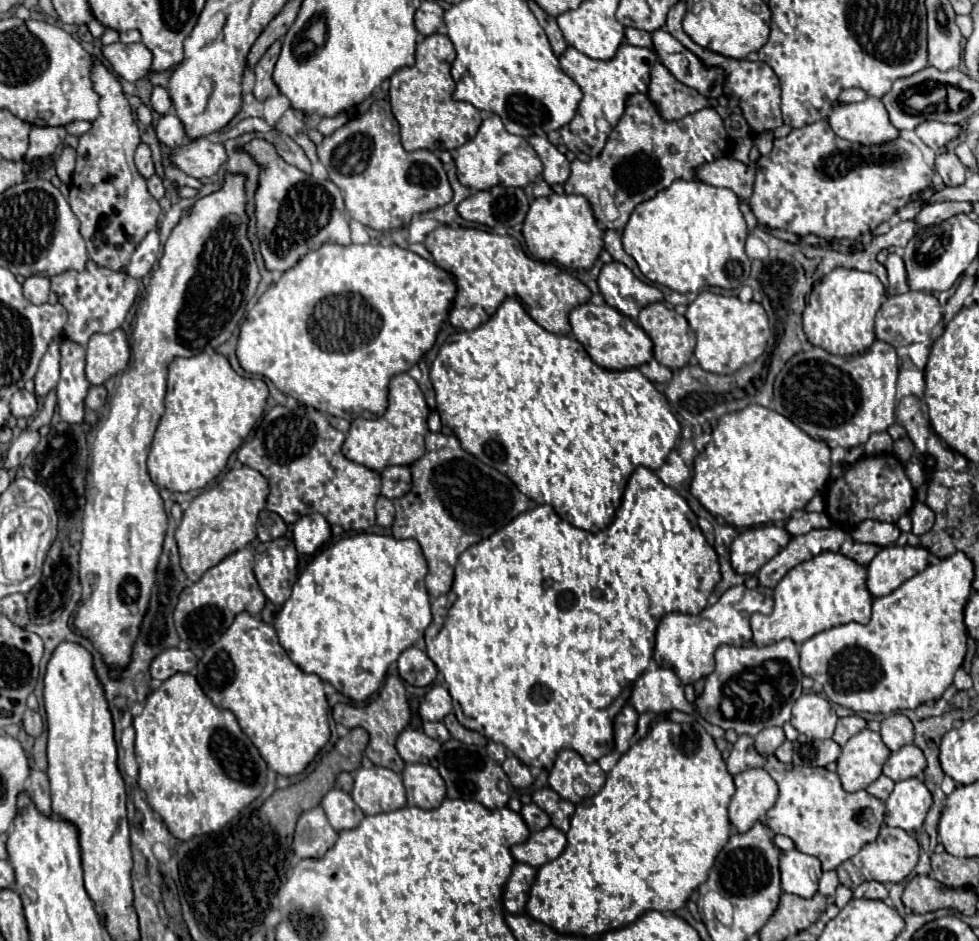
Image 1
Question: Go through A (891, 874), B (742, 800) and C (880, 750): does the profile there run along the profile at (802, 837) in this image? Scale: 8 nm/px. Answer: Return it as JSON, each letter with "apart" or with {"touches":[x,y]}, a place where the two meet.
{"A":{"touches":[861,848]},"B":{"touches":[777,789]},"C":{"touches":[843,788]}}

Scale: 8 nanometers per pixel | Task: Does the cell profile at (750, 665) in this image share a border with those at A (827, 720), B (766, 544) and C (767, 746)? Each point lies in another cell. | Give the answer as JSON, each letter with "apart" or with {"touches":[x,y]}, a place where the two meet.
{"A":{"touches":[793,705]},"B":"apart","C":{"touches":[767,728]}}

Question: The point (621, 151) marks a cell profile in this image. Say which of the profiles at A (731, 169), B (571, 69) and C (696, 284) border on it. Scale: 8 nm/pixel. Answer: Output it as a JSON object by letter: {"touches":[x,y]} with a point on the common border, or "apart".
{"A":{"touches":[707,162]},"B":{"touches":[619,120]},"C":{"touches":[655,195]}}

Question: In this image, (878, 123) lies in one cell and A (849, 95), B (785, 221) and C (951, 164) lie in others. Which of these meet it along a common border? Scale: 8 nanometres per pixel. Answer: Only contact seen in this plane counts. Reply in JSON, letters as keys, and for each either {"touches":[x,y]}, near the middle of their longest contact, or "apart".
{"A":{"touches":[851,102]},"B":{"touches":[857,142]},"C":"apart"}

